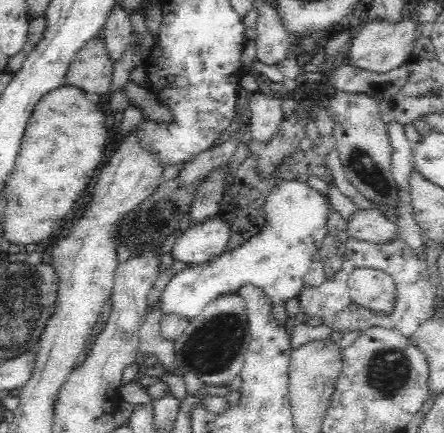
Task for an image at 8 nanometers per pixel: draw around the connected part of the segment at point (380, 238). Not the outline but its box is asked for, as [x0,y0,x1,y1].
[346,208,400,244]

